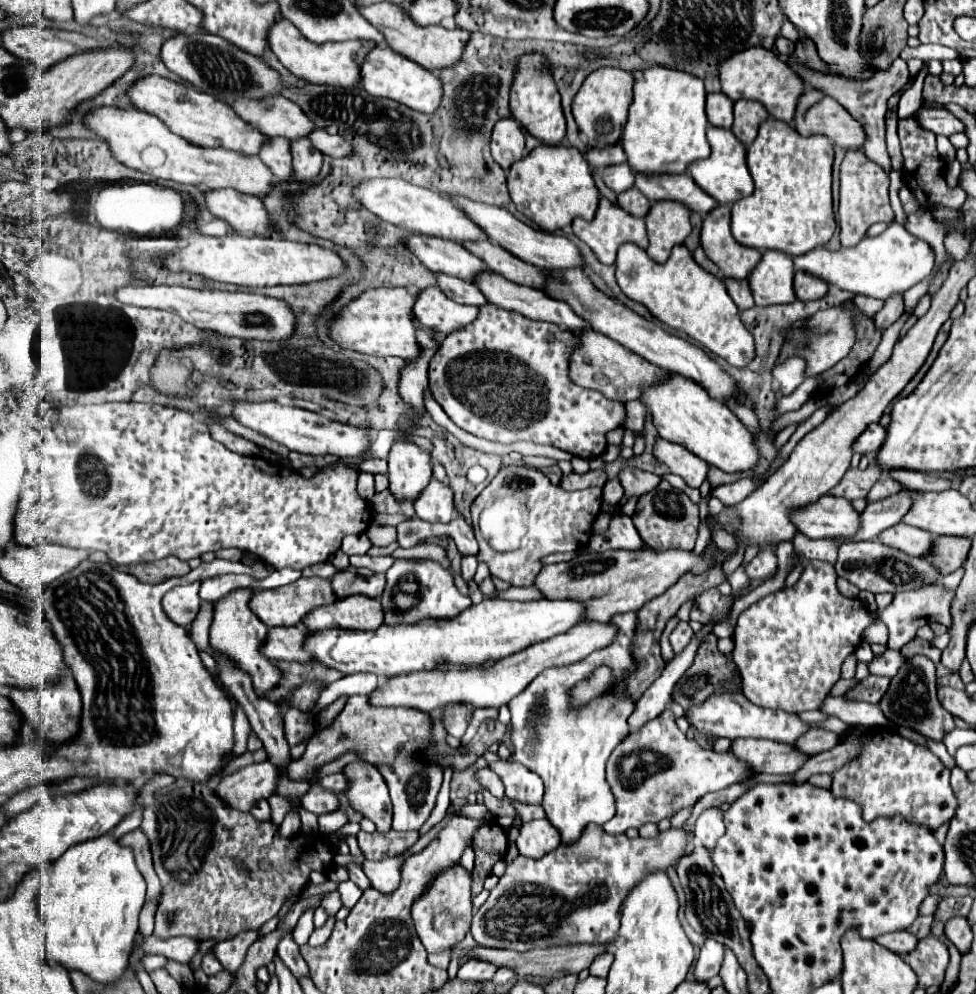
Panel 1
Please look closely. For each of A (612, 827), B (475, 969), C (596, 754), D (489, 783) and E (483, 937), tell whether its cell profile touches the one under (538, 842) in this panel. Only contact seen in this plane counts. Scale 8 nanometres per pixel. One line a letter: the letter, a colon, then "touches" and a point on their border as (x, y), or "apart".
A: apart
B: apart
C: touches (556, 828)
D: apart
E: touches (541, 856)

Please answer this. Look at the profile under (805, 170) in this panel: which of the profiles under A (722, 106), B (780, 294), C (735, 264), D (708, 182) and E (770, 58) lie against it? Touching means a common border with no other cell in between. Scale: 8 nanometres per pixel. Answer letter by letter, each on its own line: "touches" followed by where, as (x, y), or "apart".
A: apart
B: touches (778, 250)
C: touches (735, 238)
D: touches (750, 176)
E: touches (781, 120)

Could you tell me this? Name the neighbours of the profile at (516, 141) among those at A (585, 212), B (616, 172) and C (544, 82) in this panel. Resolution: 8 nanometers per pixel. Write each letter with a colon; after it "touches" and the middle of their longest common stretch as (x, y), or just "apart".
A: touches (516, 162)
B: apart
C: touches (519, 123)

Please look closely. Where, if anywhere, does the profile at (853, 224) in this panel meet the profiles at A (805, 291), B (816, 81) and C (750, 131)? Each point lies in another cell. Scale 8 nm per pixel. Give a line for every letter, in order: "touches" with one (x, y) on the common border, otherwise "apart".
A: apart
B: touches (874, 160)
C: apart

